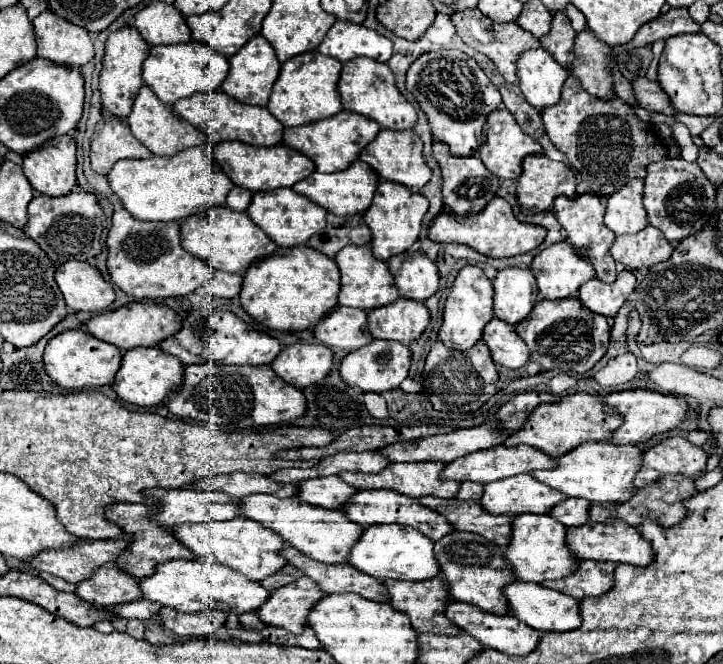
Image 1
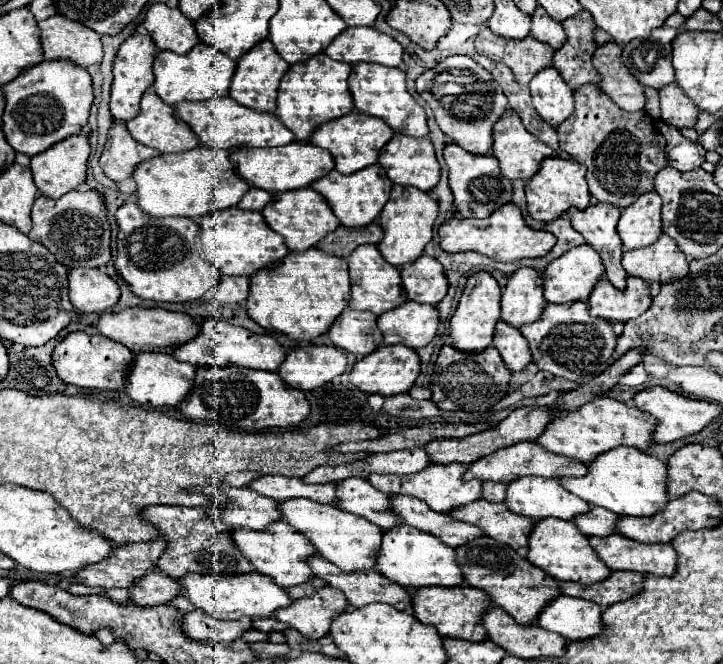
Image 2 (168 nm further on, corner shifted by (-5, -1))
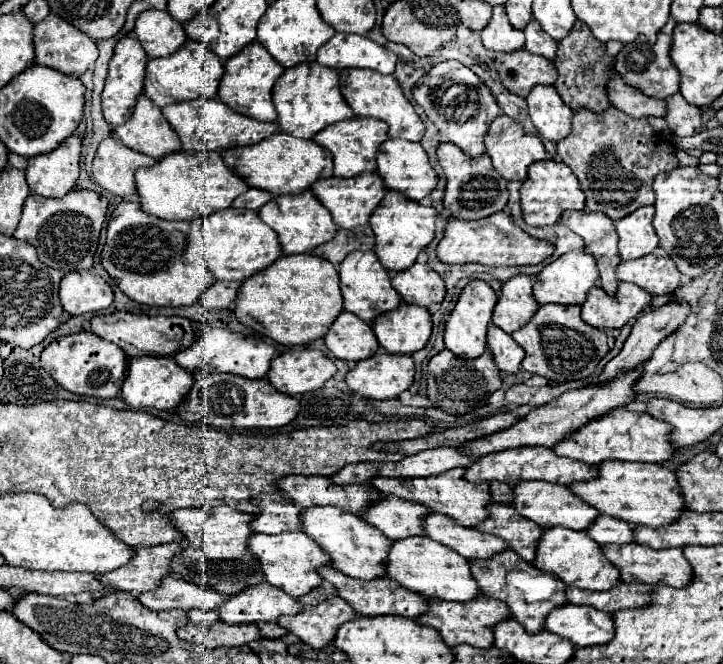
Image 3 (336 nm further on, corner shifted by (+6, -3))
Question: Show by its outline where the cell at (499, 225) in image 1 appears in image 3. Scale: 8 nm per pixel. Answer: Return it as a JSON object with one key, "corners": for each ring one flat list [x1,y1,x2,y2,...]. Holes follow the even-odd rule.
{"corners":[[497,212,475,222,449,220,445,236,437,246,437,258,445,264,479,262,485,266,527,266,539,264,553,254,553,244,525,234,507,212]]}

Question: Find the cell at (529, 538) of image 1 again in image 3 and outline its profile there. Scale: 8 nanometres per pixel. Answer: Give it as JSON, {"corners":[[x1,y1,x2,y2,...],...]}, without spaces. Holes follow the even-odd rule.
{"corners":[[553,526,543,530,533,564,543,572,555,574,567,586,583,590,609,590,619,582,619,570,601,554,599,544,593,542,585,532,569,530,565,526]]}

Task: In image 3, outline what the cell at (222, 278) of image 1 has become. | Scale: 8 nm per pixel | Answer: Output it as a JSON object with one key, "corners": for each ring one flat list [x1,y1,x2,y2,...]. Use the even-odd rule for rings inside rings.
{"corners":[[215,280,207,290,205,294,201,296,201,302,205,308,213,310,213,308,229,308,235,298,237,298,237,290,239,290,239,282,219,282]]}

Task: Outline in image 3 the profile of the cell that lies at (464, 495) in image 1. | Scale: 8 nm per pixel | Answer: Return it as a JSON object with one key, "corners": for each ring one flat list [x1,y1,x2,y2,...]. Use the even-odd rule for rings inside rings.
{"corners":[[491,482,491,502,499,504,511,504,511,488,503,482]]}

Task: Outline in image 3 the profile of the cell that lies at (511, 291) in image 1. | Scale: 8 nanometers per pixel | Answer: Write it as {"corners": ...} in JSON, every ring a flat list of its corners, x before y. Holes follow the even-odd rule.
{"corners":[[517,274,511,280,507,280,501,288,499,300,493,310,493,324,505,330,507,334,513,334,515,330,523,328,539,308,531,290,533,290,531,276]]}

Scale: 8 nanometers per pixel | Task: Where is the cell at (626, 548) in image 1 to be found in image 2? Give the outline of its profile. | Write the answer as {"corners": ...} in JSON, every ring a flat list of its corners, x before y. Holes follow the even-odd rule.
{"corners":[[618,532,606,538,590,538,596,554,610,570,632,570,640,574,674,576,676,560,672,544,642,544,620,536]]}

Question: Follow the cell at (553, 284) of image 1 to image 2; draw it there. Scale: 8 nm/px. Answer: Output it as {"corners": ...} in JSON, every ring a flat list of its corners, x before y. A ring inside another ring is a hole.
{"corners":[[584,244,584,246,576,246,572,250,568,250,564,256,552,260,548,264,548,268,542,272,542,280,544,280,544,298,548,302,554,304,564,304,564,302,586,302,596,286,598,280,604,278,604,264,598,256,598,252]]}

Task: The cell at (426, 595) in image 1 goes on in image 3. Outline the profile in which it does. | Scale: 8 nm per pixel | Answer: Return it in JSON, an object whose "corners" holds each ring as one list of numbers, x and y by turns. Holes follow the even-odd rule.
{"corners":[[477,596,469,602,447,602,447,600,429,600,429,610,417,618,419,624,431,626,439,630,443,642,447,646,457,644,469,644,477,648,489,648,493,644,493,622,501,622,501,618,509,618,509,610,501,600,489,598,489,596]]}

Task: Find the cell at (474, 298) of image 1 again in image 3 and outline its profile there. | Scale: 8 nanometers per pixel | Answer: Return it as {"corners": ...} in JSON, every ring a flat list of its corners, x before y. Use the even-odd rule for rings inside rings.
{"corners":[[483,280,469,282,461,290,461,296,445,324,445,348,461,358,479,358,487,346,485,336,487,336,487,326,491,322,491,312,493,312,495,302,497,302,497,296,487,282]]}

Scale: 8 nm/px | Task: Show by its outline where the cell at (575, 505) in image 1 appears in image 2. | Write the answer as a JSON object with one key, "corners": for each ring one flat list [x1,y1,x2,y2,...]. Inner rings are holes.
{"corners":[[592,506,592,510,588,514,582,514,578,518,574,518,572,522,578,526,578,530,586,536,608,536,610,532,616,532,616,520,620,516,600,508,600,506]]}

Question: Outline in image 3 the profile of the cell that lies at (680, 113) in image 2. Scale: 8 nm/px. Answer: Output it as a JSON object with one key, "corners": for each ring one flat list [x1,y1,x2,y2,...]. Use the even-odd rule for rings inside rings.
{"corners":[[681,94,665,98,665,104,667,104,665,120,675,136,693,136,701,132,701,120,699,120,701,110,697,106,689,106,685,98,681,98]]}

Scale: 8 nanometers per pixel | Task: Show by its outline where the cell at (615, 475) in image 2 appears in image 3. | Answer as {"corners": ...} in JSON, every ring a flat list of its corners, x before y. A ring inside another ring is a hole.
{"corners":[[605,460,597,468,597,478,589,482,573,482,567,488,575,496,581,496,581,500,585,500,587,504,597,508,599,514,619,518,629,524,645,524,659,528,673,522,673,518,677,518,677,514,681,514,681,510,685,508,673,470,661,464]]}

